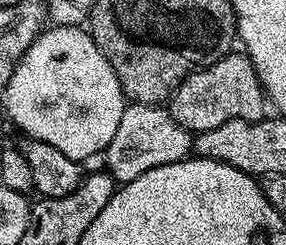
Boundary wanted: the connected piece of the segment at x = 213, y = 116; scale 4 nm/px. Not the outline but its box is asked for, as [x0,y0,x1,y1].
[170,55,266,134]

